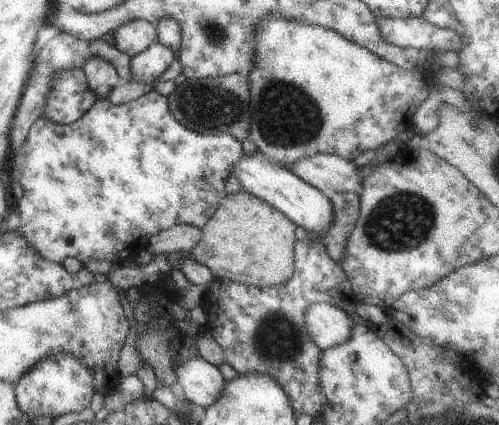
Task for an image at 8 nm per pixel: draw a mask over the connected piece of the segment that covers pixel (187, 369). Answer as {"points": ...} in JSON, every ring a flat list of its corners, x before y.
{"points":[[201,357,183,361,175,369,175,374,186,401,205,408,221,399,227,382,218,366,204,361]]}

